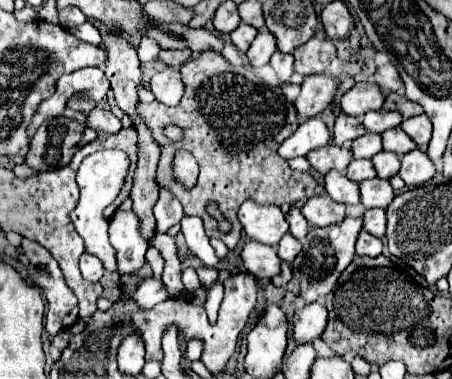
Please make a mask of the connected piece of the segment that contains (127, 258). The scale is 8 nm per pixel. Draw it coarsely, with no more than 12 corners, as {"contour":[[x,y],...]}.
{"contour":[[133,210],[109,220],[119,274],[145,264],[149,243]]}

